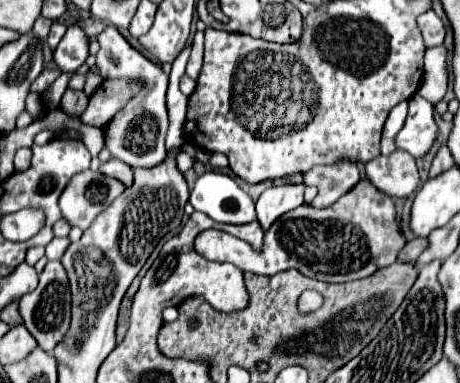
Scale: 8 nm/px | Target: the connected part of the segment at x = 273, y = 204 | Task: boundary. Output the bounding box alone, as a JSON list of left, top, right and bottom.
[257,185,303,231]

